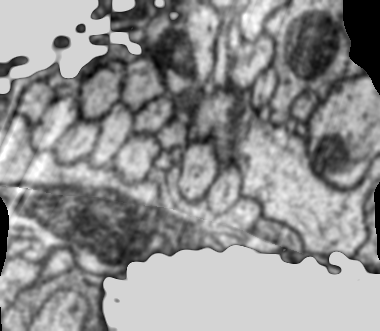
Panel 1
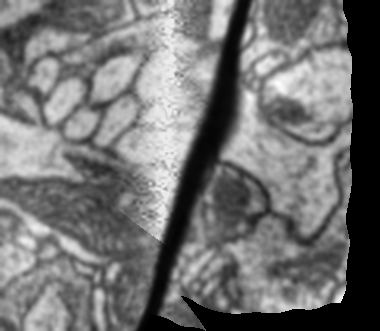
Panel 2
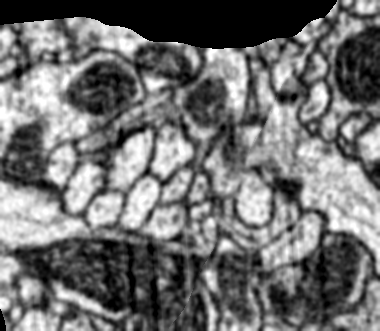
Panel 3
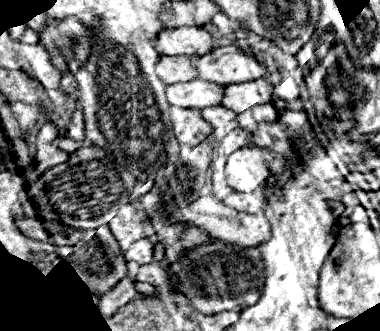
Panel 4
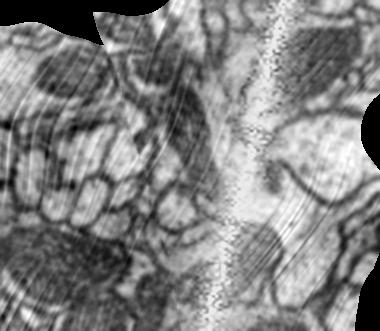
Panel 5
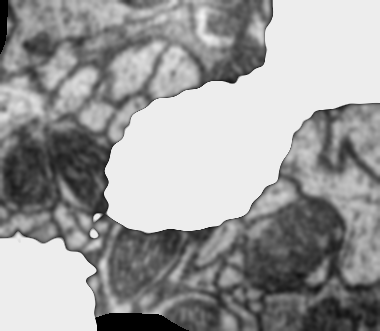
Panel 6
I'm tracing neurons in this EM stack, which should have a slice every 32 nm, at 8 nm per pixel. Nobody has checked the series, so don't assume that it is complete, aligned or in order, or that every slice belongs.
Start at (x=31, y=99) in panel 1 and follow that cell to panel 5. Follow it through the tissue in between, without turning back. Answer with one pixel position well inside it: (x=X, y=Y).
(x=2, y=143)

